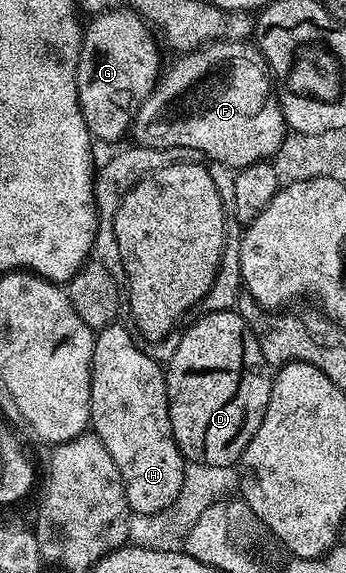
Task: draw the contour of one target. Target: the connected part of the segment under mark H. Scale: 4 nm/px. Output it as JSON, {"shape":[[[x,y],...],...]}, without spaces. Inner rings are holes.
{"shape":[[[118,321],[110,323],[94,336],[90,427],[104,449],[112,453],[116,469],[120,469],[131,512],[160,513],[172,505],[180,493],[187,460],[183,459],[172,433],[163,364],[158,364],[148,352],[141,351],[131,328],[120,324]]]}

